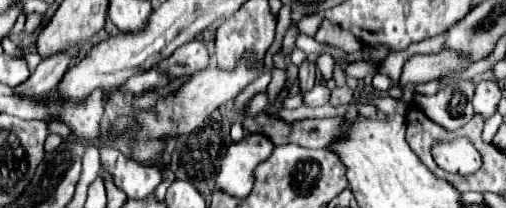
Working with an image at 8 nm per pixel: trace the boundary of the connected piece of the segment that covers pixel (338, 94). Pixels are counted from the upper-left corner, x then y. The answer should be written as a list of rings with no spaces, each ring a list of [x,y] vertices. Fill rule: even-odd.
[[[348,86],[332,90],[332,98],[330,98],[332,106],[350,106],[352,102],[354,102],[354,92]]]

